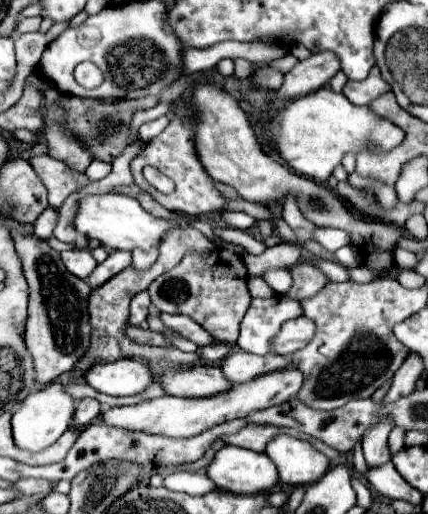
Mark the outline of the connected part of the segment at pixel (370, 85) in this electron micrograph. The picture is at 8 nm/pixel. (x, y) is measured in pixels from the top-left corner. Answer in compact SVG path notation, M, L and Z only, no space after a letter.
M375 65L367 79L347 81L347 85L343 89L343 95L355 105L367 105L369 101L377 99L377 95L383 95L385 91L391 91L391 87L389 87L389 83L383 81L383 77L379 73L379 67Z

